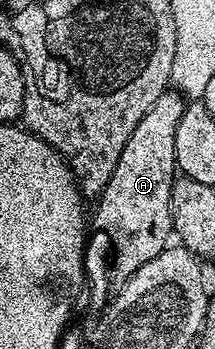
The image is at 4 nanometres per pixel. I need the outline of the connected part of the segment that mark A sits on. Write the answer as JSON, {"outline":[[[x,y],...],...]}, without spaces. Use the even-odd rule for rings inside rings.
{"outline":[[[168,89],[156,97],[156,105],[144,113],[140,125],[132,129],[132,137],[128,137],[128,145],[124,145],[124,153],[120,153],[120,161],[116,161],[116,169],[112,169],[112,177],[108,177],[108,185],[97,196],[95,207],[92,207],[92,227],[99,231],[110,242],[110,251],[114,256],[110,259],[111,288],[117,289],[128,282],[132,273],[140,269],[140,265],[148,265],[152,257],[156,257],[171,242],[173,232],[172,211],[169,198],[176,180],[176,128],[180,126],[180,117],[184,117],[187,100],[181,91]]]}

